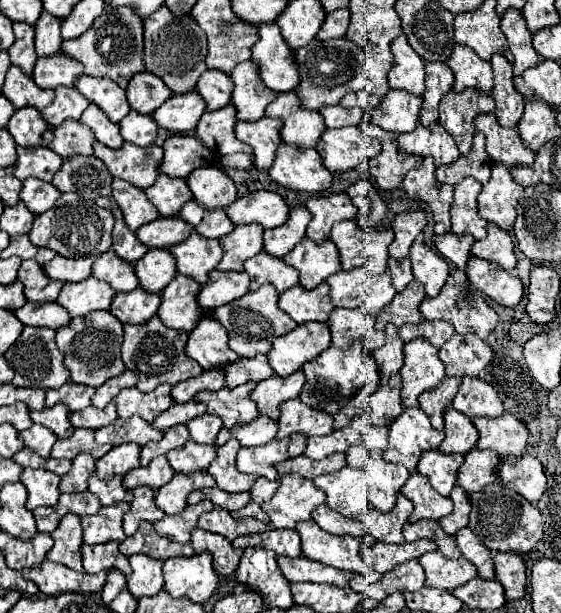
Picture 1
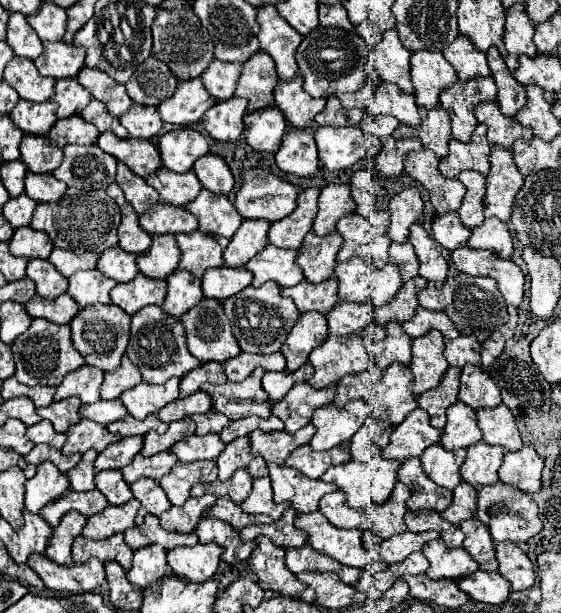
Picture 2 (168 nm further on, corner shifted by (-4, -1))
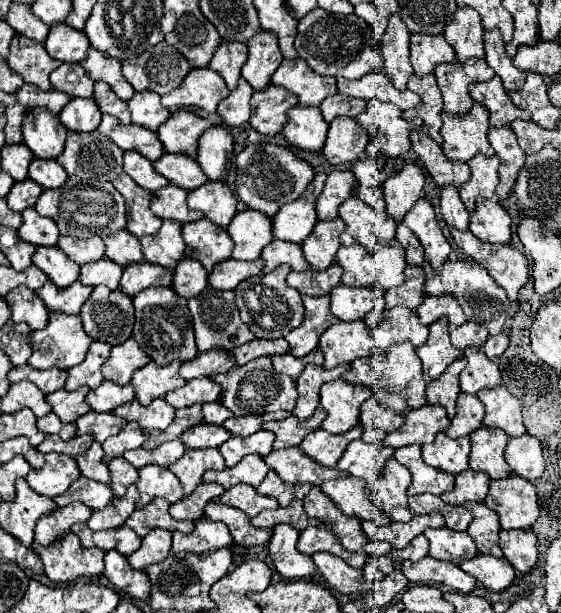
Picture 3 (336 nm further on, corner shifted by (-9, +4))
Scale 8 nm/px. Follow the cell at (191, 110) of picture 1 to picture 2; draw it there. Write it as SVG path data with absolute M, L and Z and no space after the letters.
M201 77L193 81L181 81L177 85L175 95L157 107L161 121L181 125L181 127L189 127L201 121L205 111L217 103L217 99L211 97L203 87L205 85Z

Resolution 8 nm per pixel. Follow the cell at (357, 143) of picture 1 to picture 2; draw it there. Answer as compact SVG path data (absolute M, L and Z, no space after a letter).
M319 127L315 133L319 161L329 171L347 169L365 157L365 131L361 127Z

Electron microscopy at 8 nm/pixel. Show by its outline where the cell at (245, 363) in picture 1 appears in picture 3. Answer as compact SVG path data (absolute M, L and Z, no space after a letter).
M278 338L278 340L252 340L242 348L234 348L230 354L236 360L236 366L244 366L246 362L256 360L260 356L276 356L286 352L288 352L288 342L284 338Z

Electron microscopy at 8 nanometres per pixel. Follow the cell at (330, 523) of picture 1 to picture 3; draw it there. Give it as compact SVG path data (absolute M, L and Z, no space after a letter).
M338 478L330 480L322 486L322 492L338 504L338 510L346 516L358 516L360 520L372 520L380 524L388 524L388 518L374 508L374 504L366 496L366 482L362 478Z

